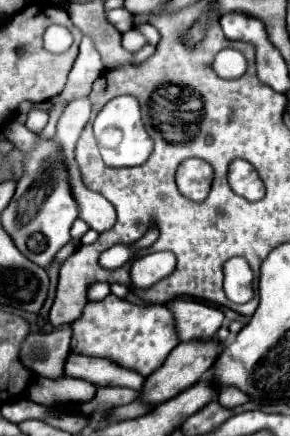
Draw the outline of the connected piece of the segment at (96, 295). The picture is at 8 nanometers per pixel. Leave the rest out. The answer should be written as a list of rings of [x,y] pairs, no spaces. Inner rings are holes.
[[[97,282],[97,284],[91,285],[87,292],[88,300],[91,300],[91,302],[103,300],[107,294],[109,294],[109,284],[105,284],[105,282],[103,284]]]

